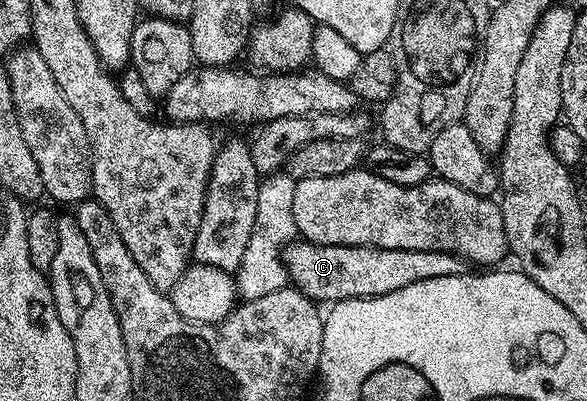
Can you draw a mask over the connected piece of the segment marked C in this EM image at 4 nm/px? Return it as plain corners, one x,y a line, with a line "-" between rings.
292,241
290,243
287,244
286,248
285,248
285,252
284,252
284,262
286,263
287,265
287,271
288,271
288,274
290,275
290,278
292,280
294,280
294,282
296,284
298,284
298,286
303,290
303,292
309,296
311,296
312,299
316,300
316,301
324,301
323,299
335,299
335,300
331,300
331,301
349,301
349,300
352,300
352,299
349,299
351,298
353,295
383,295
383,296
386,296
388,293
391,293
391,292
387,292
386,291
391,291
394,289
394,287
403,287
406,285
406,283
411,283
414,281
414,279
427,279
430,277
430,275
436,275
435,277
442,277
444,275
457,275
457,274
460,274
460,272
462,272
464,270
464,267
465,267
465,263
464,263
464,260
460,259
458,255
453,255
451,254
450,251
437,251
437,250
434,250
426,245
376,245
374,242
368,242
368,243
320,243
318,241
306,241
307,243
298,243
298,241

